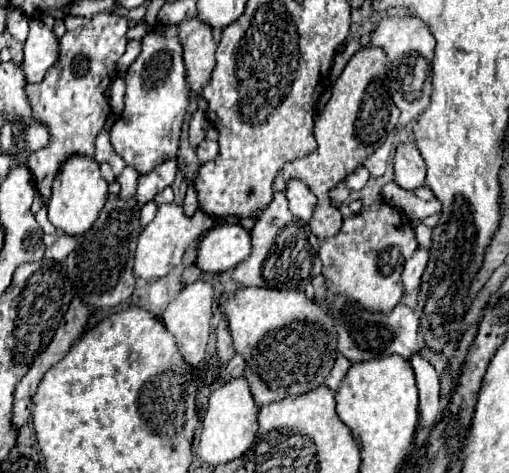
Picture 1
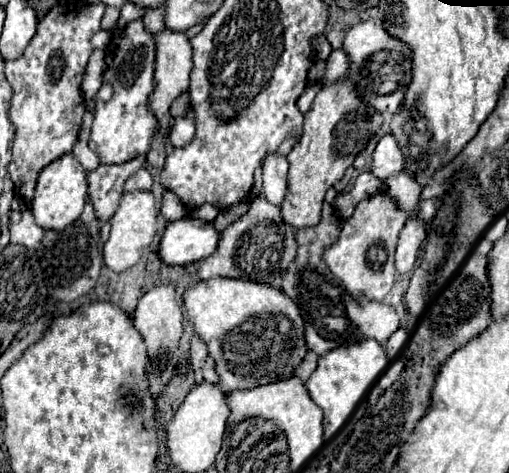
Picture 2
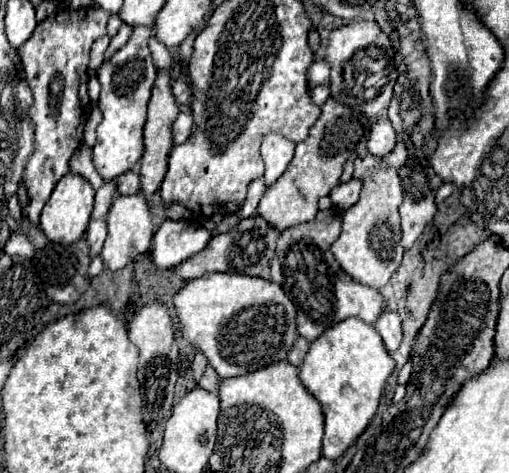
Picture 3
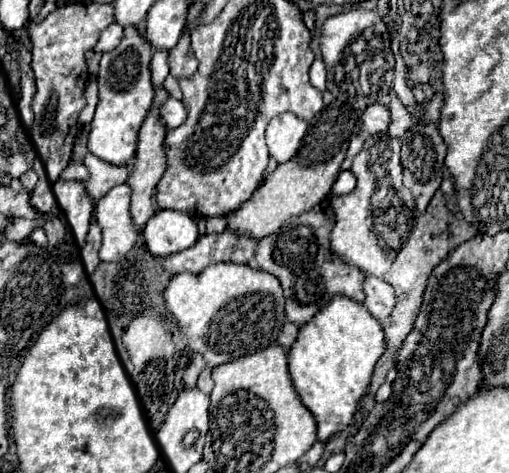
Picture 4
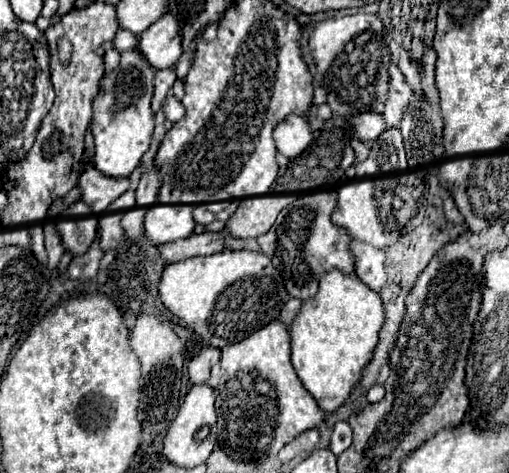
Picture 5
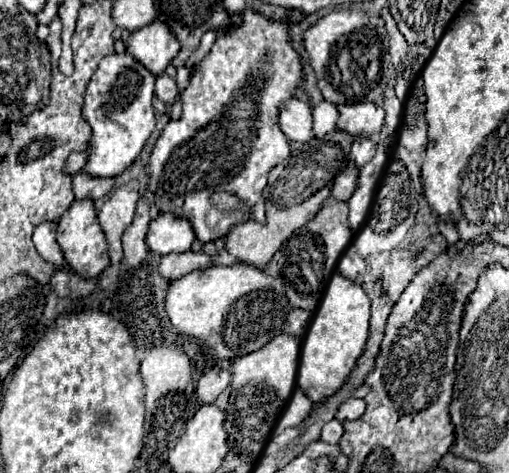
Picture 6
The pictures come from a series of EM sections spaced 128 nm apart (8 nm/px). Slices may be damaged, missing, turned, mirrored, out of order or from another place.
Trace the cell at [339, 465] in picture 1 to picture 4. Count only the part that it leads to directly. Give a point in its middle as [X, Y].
[258, 426]

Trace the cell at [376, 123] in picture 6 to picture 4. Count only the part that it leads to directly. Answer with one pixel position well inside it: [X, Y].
[377, 121]

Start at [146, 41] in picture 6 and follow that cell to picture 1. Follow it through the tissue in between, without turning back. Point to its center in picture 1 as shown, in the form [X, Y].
[220, 6]

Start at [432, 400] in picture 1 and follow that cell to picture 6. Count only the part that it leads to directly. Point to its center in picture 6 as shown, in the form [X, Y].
[351, 265]

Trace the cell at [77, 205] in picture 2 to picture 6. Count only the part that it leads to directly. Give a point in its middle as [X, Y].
[83, 241]

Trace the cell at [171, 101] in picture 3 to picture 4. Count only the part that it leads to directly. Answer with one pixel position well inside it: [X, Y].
[152, 156]

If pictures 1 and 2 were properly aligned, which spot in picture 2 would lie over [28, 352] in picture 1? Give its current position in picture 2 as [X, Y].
[3, 336]

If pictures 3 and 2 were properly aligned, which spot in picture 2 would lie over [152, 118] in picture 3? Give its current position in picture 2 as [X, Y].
[148, 115]

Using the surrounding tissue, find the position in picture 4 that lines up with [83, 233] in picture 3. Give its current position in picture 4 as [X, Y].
[83, 225]

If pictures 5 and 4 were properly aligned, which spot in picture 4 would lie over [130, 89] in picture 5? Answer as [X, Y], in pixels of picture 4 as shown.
[121, 83]

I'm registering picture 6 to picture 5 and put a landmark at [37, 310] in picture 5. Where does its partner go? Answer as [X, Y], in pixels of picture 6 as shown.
[44, 320]

